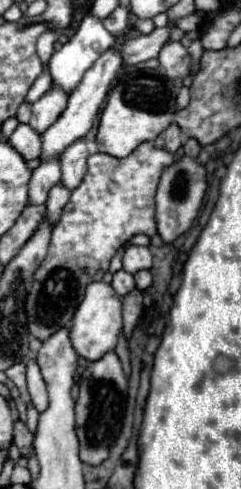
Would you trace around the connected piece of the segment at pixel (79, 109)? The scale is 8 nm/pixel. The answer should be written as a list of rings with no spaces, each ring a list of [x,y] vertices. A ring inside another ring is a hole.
[[[127,27],[127,29],[123,29],[123,33],[117,35],[113,47],[109,47],[109,49],[93,63],[93,67],[85,73],[85,77],[81,79],[81,83],[77,85],[77,89],[73,89],[73,93],[71,93],[71,97],[69,97],[67,109],[65,109],[65,111],[61,113],[61,117],[43,133],[41,159],[51,159],[51,157],[61,155],[71,143],[75,143],[77,139],[81,139],[81,137],[87,135],[87,131],[91,129],[91,125],[93,125],[93,121],[95,121],[95,117],[97,117],[97,113],[99,113],[99,109],[101,109],[101,103],[105,101],[105,97],[107,97],[107,93],[109,93],[109,87],[111,87],[111,83],[113,83],[117,71],[123,67],[123,49],[125,49],[125,43],[127,43],[129,39],[133,39],[133,37],[131,37],[131,29],[133,29],[133,27]]]

